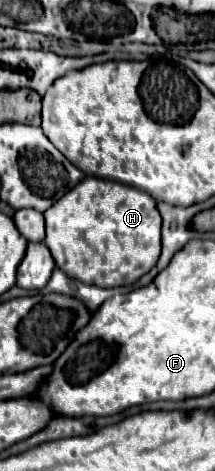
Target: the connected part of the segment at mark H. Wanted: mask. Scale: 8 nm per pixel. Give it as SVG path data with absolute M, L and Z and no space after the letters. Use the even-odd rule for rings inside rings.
M86 177L64 197L60 197L60 201L56 201L48 211L44 211L44 217L46 217L44 243L48 245L56 261L56 267L64 269L68 277L74 277L82 283L98 287L116 287L134 283L138 277L148 273L160 257L162 219L156 209L156 201L136 187L98 177Z

